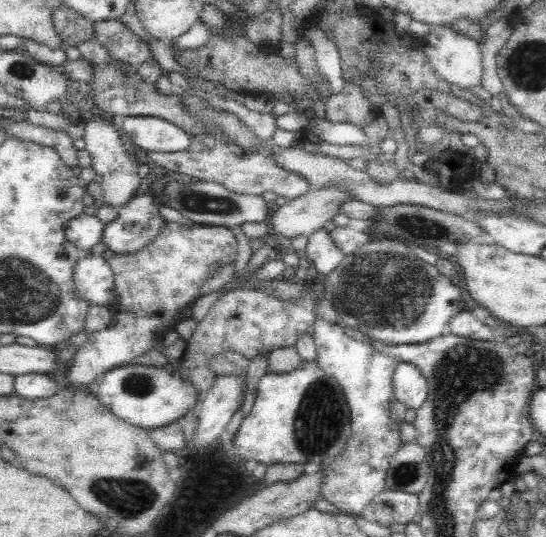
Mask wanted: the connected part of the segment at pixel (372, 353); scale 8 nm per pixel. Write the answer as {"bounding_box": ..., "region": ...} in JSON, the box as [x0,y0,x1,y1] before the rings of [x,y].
{"bounding_box":[310,319,404,516],"region":[[[316,319],[310,334],[316,345],[316,362],[341,386],[350,407],[352,434],[343,453],[321,464],[325,481],[321,498],[341,511],[341,514],[360,516],[362,509],[386,491],[389,461],[404,443],[399,438],[399,422],[393,422],[389,411],[394,400],[391,377],[398,362],[371,345],[351,338],[343,326]]]}

